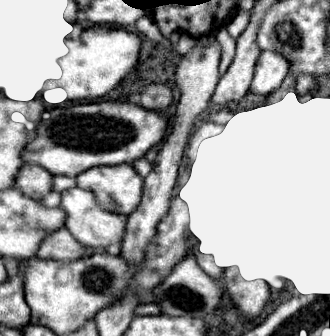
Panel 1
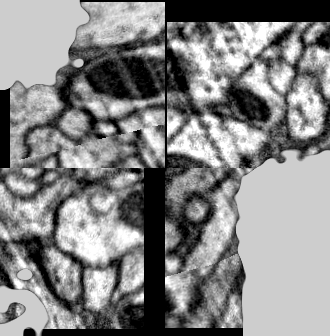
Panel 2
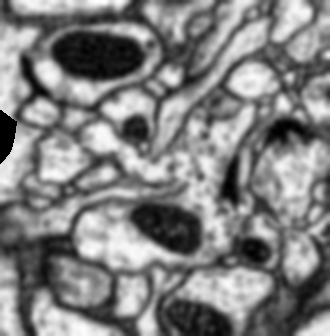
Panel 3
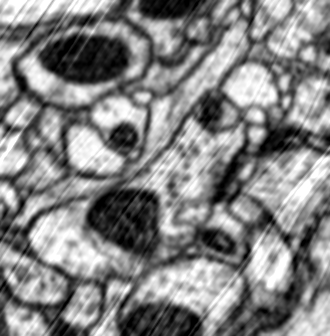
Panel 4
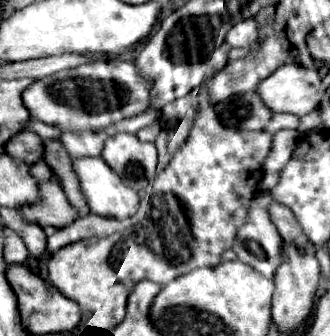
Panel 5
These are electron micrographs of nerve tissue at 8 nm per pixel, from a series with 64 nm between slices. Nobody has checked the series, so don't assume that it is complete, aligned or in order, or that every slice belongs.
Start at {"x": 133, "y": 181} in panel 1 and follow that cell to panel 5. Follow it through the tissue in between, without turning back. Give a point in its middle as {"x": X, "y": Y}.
{"x": 135, "y": 163}

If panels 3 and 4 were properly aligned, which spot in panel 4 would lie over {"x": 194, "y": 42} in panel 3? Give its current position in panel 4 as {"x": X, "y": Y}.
{"x": 185, "y": 43}

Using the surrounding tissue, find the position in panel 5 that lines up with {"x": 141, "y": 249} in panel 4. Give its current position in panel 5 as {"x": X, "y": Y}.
{"x": 171, "y": 251}

